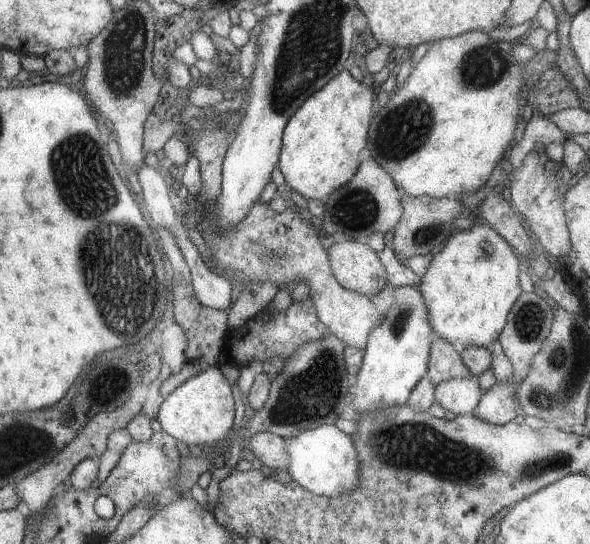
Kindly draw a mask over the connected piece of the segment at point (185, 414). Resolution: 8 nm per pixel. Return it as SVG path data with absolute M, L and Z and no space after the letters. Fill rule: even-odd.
M218 364L203 366L202 371L172 389L159 406L156 419L160 423L161 431L178 442L184 442L189 449L192 446L214 446L212 442L227 438L226 434L231 430L234 398L228 386L229 382L219 367Z

